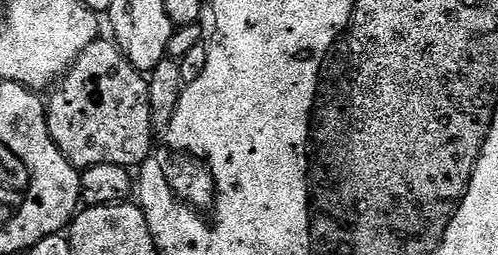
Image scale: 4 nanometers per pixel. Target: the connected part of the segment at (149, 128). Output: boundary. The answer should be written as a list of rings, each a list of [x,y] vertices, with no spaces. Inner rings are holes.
[[[99,37],[88,45],[69,71],[57,80],[56,86],[49,92],[50,99],[48,95],[48,102],[44,107],[46,124],[52,141],[64,153],[66,160],[75,167],[85,169],[92,165],[107,163],[134,169],[146,162],[156,143],[154,140],[156,132],[150,116],[148,79],[122,56],[122,50],[118,48],[117,43],[105,38]]]

